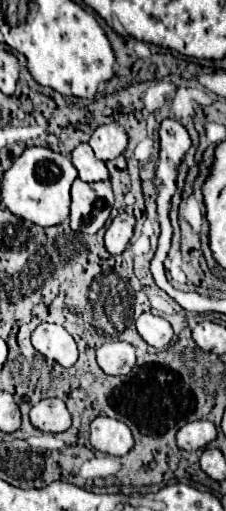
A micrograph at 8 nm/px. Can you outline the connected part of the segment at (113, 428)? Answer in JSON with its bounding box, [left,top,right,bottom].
[90,417,134,457]

